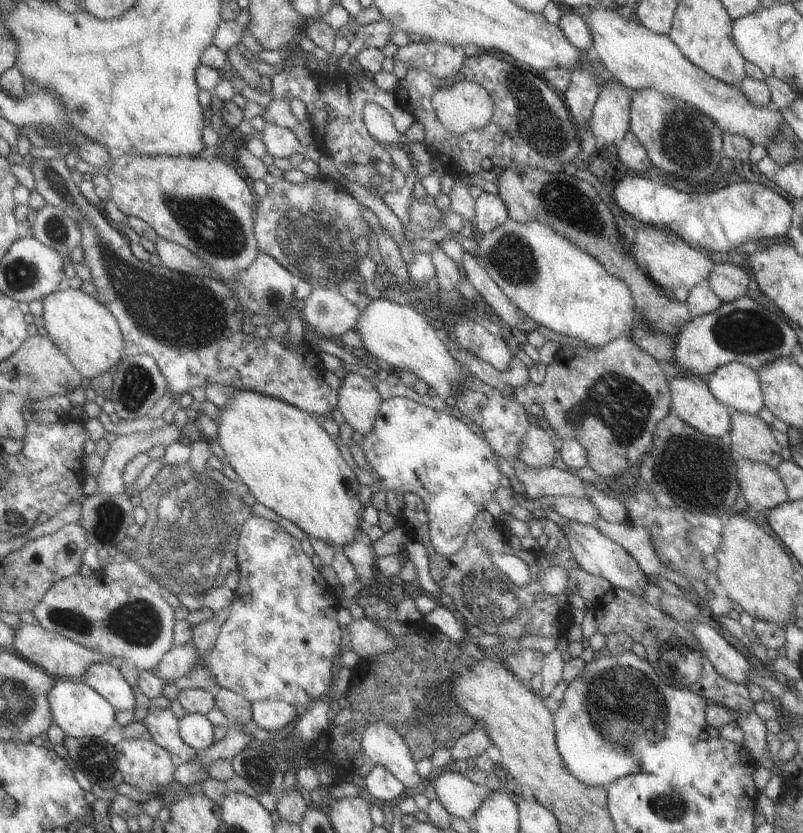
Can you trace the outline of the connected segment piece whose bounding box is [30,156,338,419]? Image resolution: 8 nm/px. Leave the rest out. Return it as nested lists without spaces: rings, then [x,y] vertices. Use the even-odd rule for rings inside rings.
[[[34,158],[30,170],[35,178],[36,192],[48,204],[64,210],[72,220],[76,220],[82,232],[79,245],[84,250],[83,264],[88,266],[90,280],[96,288],[93,296],[100,304],[104,304],[116,319],[124,339],[125,356],[148,355],[155,360],[156,366],[166,379],[168,392],[173,395],[174,407],[178,404],[179,397],[192,388],[218,383],[238,390],[256,390],[260,394],[268,394],[319,419],[330,417],[332,410],[337,408],[338,393],[324,382],[324,368],[320,356],[308,344],[296,344],[286,336],[286,333],[284,336],[278,336],[276,340],[269,337],[257,338],[252,333],[246,335],[240,329],[245,318],[243,308],[232,296],[225,282],[214,278],[180,274],[164,265],[153,266],[150,261],[144,262],[136,258],[130,251],[127,236],[109,222],[101,208],[90,204],[82,196],[64,158]]]

